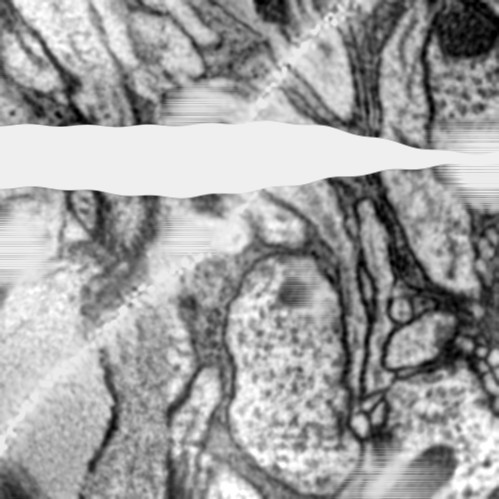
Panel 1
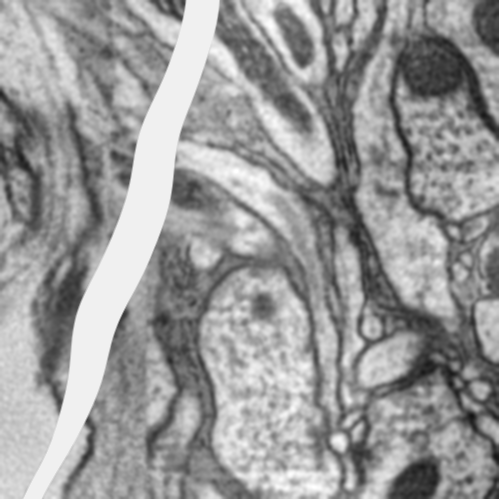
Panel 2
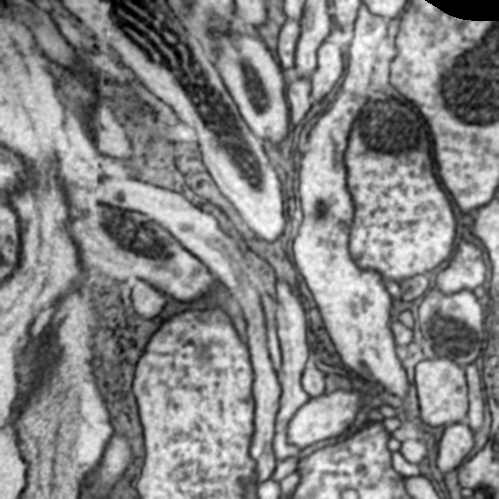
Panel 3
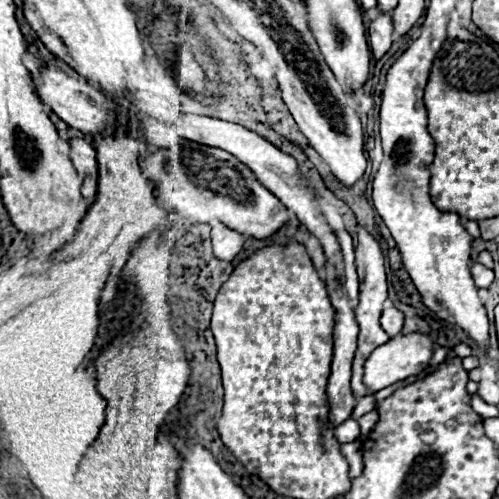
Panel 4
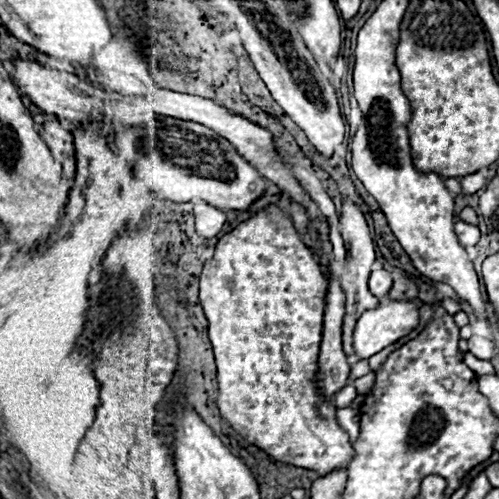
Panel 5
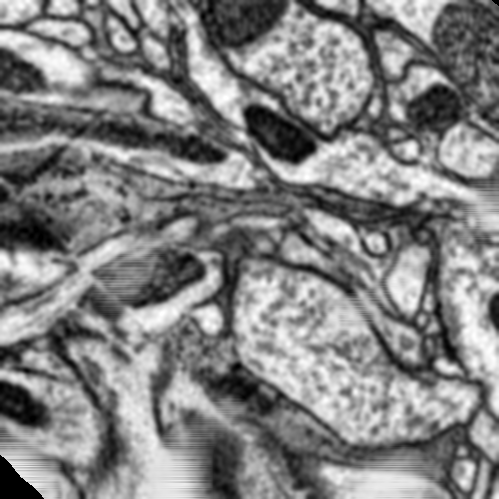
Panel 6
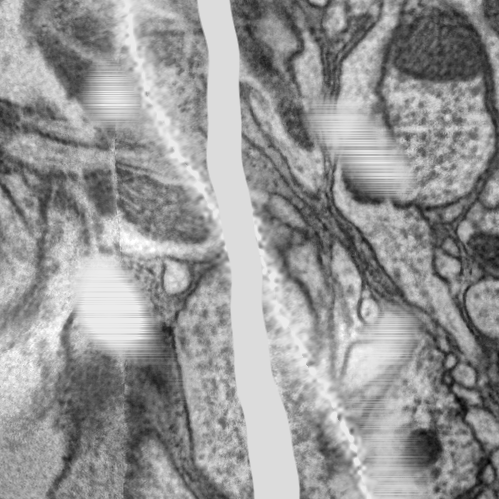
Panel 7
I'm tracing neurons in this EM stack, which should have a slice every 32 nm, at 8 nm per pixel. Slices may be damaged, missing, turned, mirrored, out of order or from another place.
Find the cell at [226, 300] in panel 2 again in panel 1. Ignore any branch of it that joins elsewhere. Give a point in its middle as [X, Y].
[290, 412]

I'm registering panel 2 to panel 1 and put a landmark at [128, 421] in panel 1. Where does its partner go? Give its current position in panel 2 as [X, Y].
[105, 446]

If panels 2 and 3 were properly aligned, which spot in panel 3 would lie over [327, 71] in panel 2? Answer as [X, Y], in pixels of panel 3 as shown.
[283, 122]

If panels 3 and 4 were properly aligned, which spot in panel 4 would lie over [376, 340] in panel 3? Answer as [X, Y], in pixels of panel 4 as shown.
[455, 280]

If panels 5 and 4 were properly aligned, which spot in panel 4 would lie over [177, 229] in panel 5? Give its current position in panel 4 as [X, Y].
[193, 252]

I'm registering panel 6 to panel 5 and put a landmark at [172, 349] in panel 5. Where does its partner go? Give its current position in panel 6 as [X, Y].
[270, 434]

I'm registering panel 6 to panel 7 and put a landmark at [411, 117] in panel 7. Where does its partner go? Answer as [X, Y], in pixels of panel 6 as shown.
[275, 71]

